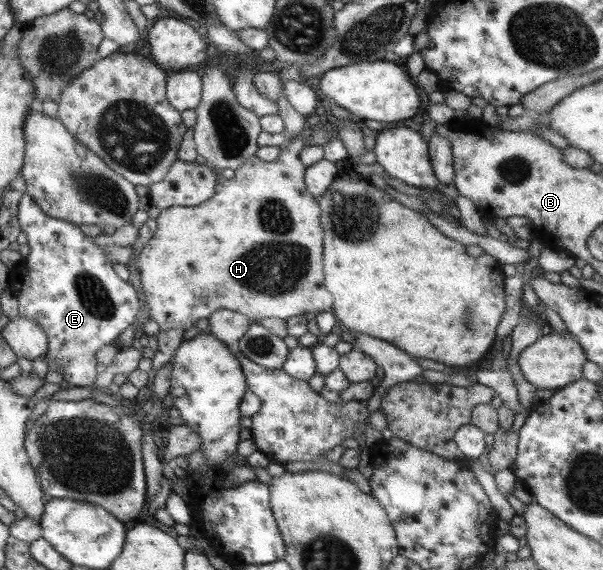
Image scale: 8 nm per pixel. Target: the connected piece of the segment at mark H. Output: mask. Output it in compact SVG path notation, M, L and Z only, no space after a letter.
M283 90L281 91L281 96L278 98L278 101L276 101L278 113L277 116L282 120L283 123L283 134L285 135L285 140L283 140L282 145L279 147L279 156L273 161L273 162L264 162L259 161L259 159L256 156L250 156L249 158L246 158L244 162L236 168L236 171L234 171L234 176L230 179L224 179L220 176L218 176L216 180L216 186L214 188L214 194L206 200L206 202L202 202L202 204L198 204L198 206L170 206L168 208L160 210L158 216L156 216L156 230L154 230L154 235L152 236L151 240L148 240L146 242L146 246L142 247L142 251L140 251L140 255L138 255L137 260L137 269L139 272L140 282L141 282L141 289L144 293L144 299L147 303L148 307L148 316L156 324L158 325L159 330L165 330L167 331L170 328L182 328L183 330L186 330L188 327L192 327L193 324L200 318L207 319L215 310L218 309L226 309L231 310L232 312L240 313L251 321L256 321L260 318L279 318L280 320L285 321L287 318L292 318L292 316L296 315L302 315L304 312L312 312L312 314L320 313L322 311L331 311L332 310L332 296L330 296L330 293L326 288L324 288L323 285L323 268L322 268L322 246L323 246L323 231L320 227L320 211L318 208L318 203L316 202L316 198L313 197L306 189L305 184L303 181L303 175L305 172L305 167L300 161L299 155L300 152L303 150L303 146L307 143L305 143L305 138L301 136L301 133L304 129L304 122L305 118L302 117L300 114L297 114L292 108L291 105L286 101L286 98L283 96Z

